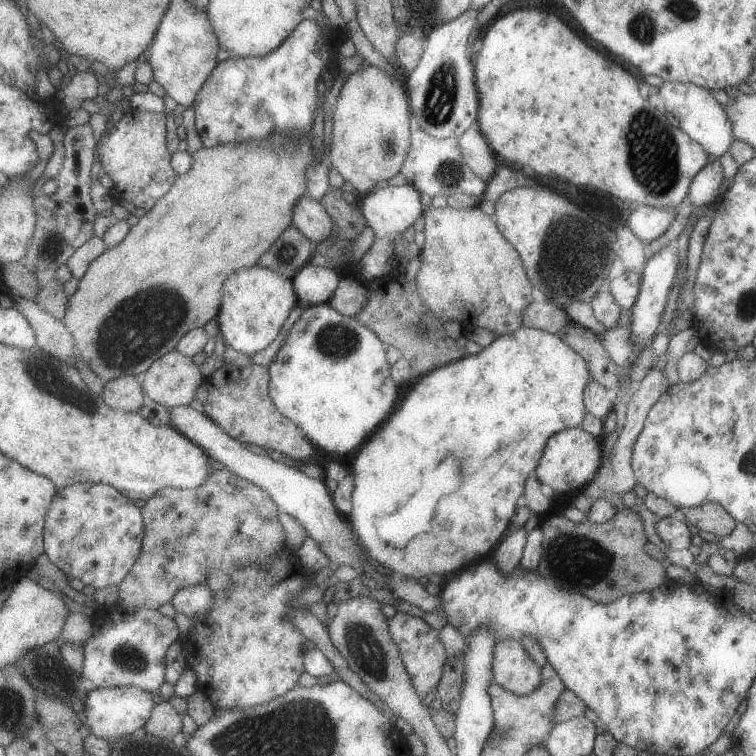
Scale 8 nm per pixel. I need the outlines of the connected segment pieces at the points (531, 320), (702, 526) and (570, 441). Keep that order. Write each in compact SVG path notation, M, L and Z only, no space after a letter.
M547 298L529 303L521 316L521 326L539 329L553 335L556 335L569 321L565 311Z
M703 503L696 507L684 508L679 511L679 517L697 530L721 537L729 534L736 525L727 511L717 503Z
M577 426L556 432L548 439L534 476L540 484L546 484L552 488L554 493L565 494L565 492L573 492L589 484L602 462L602 448L599 439Z

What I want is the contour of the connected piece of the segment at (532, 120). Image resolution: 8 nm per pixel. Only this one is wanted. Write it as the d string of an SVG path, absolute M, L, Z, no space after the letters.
M517 8L503 17L497 17L493 20L493 24L487 27L487 32L483 37L481 49L474 56L476 60L476 76L477 86L480 92L481 110L479 115L479 128L488 138L495 152L499 154L499 159L507 164L507 160L513 160L511 164L519 162L519 164L529 164L535 172L539 172L541 176L549 174L553 178L565 180L573 186L591 186L601 190L601 192L609 192L625 203L630 202L635 205L649 205L655 208L673 207L675 210L686 202L688 194L688 186L694 174L697 174L705 163L707 163L707 153L702 149L700 144L693 142L679 127L672 127L665 120L665 111L652 107L647 104L648 100L639 96L639 89L635 78L621 68L619 64L611 62L607 56L603 56L601 52L597 52L595 48L591 48L575 30L569 28L569 24L565 24L559 16L554 12L546 12L541 8Z

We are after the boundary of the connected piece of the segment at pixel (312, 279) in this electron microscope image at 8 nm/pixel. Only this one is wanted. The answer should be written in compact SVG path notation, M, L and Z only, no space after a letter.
M307 264L295 276L296 291L305 306L329 304L342 278L333 267Z

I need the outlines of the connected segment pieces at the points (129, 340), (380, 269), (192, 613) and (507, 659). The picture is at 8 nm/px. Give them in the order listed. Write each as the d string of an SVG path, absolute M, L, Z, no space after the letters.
M312 130L301 136L292 131L286 131L285 133L277 131L265 141L249 140L245 143L223 143L213 148L203 146L197 149L192 153L194 163L191 170L178 176L171 190L157 201L153 210L147 212L135 226L132 226L128 237L119 246L108 249L91 263L85 276L79 280L77 291L68 300L66 317L63 321L73 333L80 358L87 362L93 372L99 376L102 383L122 376L141 374L141 372L145 374L157 360L175 351L176 346L189 330L192 331L193 328L205 326L213 318L217 320L224 296L223 288L228 276L235 271L259 264L261 257L294 224L293 213L296 202L307 192L308 170L312 167L312 164L319 163L316 160L317 152L311 139Z
M408 182L406 185L388 185L384 189L374 190L362 200L364 215L377 235L375 244L362 258L361 272L367 280L383 278L385 274L389 274L393 270L398 238L415 224L415 220L419 216L424 216L427 208L423 206L419 192L420 190L413 183Z
M191 585L182 588L172 600L172 606L189 618L201 616L215 602L214 592L209 585Z
M515 639L497 642L493 664L495 680L519 696L537 690L544 679L544 669L539 668Z

